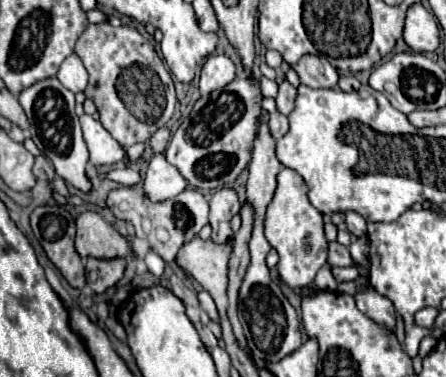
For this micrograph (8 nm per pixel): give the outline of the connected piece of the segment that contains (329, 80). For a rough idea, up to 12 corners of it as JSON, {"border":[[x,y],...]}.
{"border":[[305,54],[295,66],[301,84],[335,88],[327,58]]}

